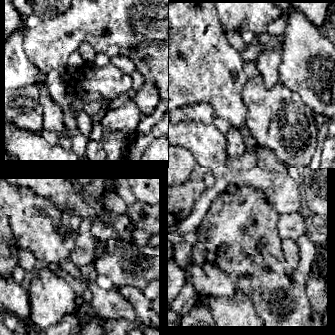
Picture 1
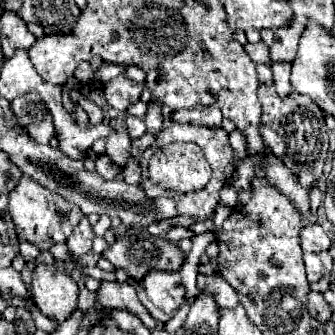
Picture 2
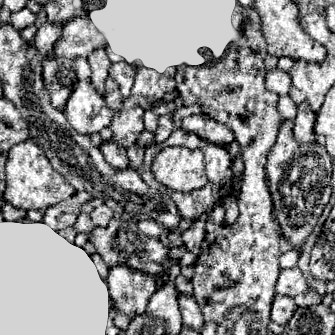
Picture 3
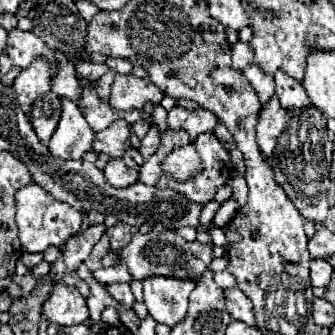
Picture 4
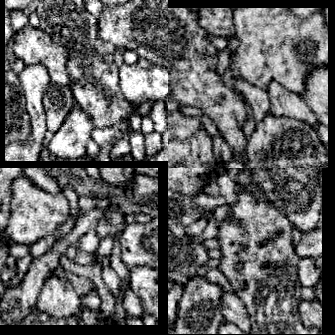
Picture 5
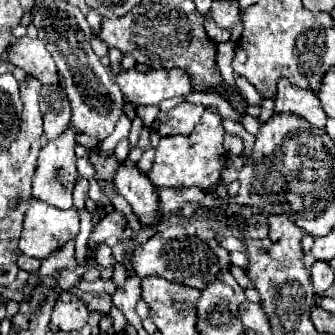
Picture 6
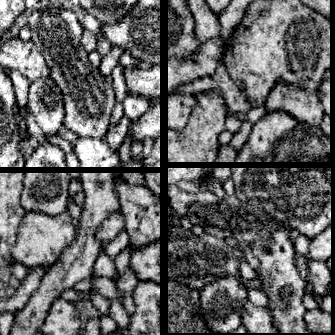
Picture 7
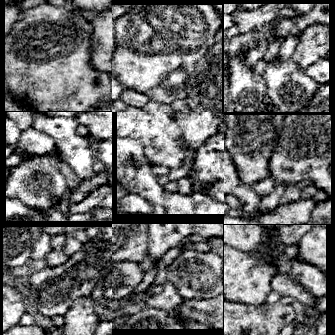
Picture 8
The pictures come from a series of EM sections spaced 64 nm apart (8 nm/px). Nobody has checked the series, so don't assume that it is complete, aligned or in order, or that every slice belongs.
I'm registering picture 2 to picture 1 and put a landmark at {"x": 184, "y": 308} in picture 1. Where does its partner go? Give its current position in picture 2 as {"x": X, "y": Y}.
{"x": 182, "y": 316}

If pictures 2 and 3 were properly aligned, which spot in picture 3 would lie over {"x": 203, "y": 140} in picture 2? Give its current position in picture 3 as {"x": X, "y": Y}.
{"x": 209, "y": 152}

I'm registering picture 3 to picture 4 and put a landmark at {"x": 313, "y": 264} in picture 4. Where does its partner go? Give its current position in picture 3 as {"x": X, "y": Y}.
{"x": 279, "y": 302}

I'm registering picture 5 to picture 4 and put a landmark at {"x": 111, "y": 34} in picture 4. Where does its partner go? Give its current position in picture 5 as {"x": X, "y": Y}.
{"x": 116, "y": 27}

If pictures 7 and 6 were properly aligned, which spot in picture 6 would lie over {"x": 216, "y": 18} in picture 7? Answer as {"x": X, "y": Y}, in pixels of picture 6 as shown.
{"x": 222, "y": 24}

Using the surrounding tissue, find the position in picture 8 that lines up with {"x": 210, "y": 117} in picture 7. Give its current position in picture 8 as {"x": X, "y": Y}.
{"x": 123, "y": 115}

